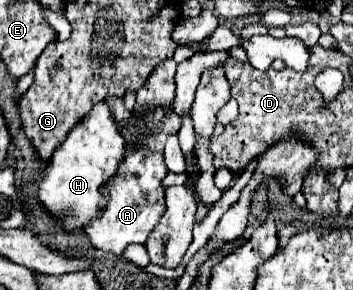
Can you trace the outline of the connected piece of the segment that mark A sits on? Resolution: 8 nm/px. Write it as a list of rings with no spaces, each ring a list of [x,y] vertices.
[[[160,108],[130,112],[128,122],[122,126],[122,136],[126,140],[126,156],[118,168],[118,174],[102,188],[102,192],[108,192],[108,204],[100,210],[100,216],[90,220],[84,228],[92,246],[120,256],[130,242],[146,244],[148,234],[164,214],[162,180],[168,174],[168,168],[164,166],[162,150],[168,136],[176,134],[180,126],[182,116],[178,116],[174,108],[168,108],[168,112],[160,112]]]

